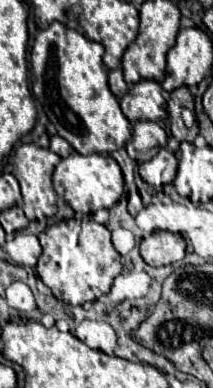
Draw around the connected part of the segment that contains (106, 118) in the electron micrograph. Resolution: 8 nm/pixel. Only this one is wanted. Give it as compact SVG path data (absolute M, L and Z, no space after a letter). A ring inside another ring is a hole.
M51 23L45 31L39 31L31 49L31 69L33 69L33 93L43 103L49 121L55 125L57 135L63 137L77 153L113 153L123 149L133 139L133 125L121 113L117 97L111 93L107 83L107 67L103 67L103 45L87 41L81 33Z

